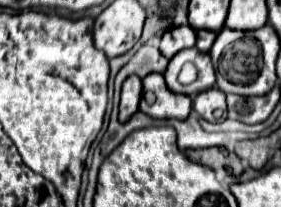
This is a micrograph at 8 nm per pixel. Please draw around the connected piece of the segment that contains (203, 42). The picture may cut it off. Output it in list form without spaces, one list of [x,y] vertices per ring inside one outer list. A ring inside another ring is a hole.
[[[201,30],[201,32],[197,32],[197,48],[201,50],[201,52],[209,52],[209,48],[213,46],[213,42],[215,42],[215,38],[217,38],[217,34],[213,34],[211,30]]]

